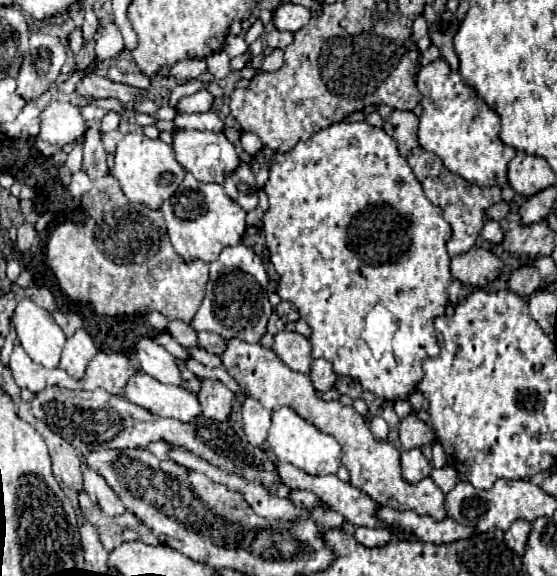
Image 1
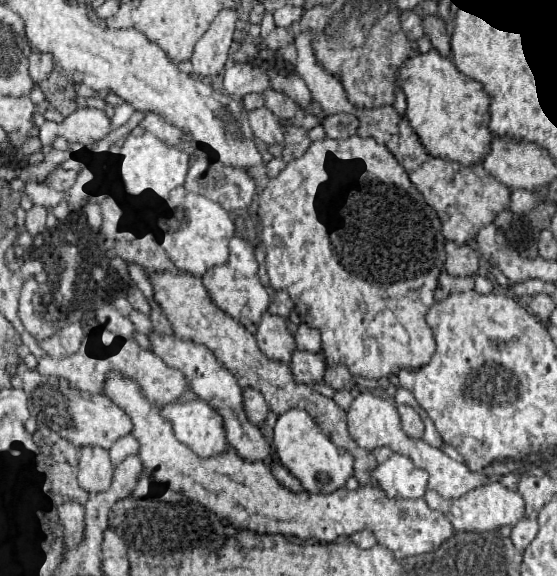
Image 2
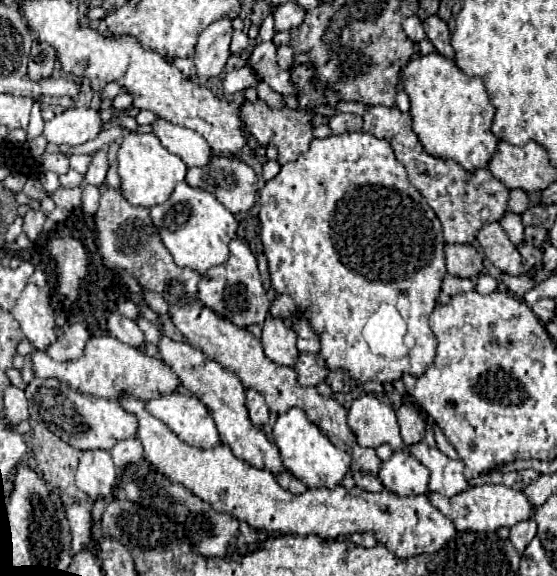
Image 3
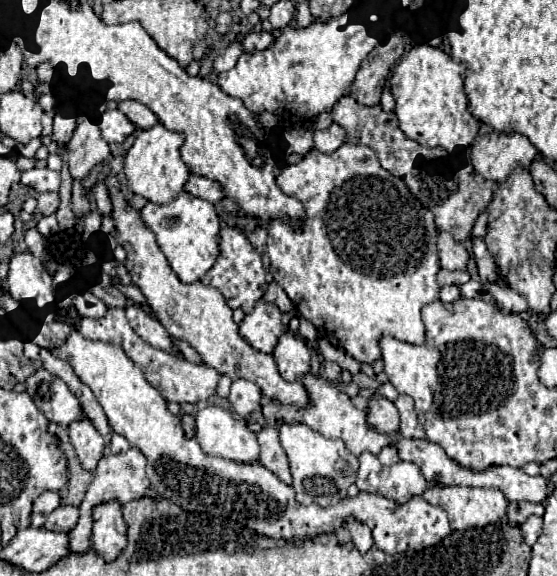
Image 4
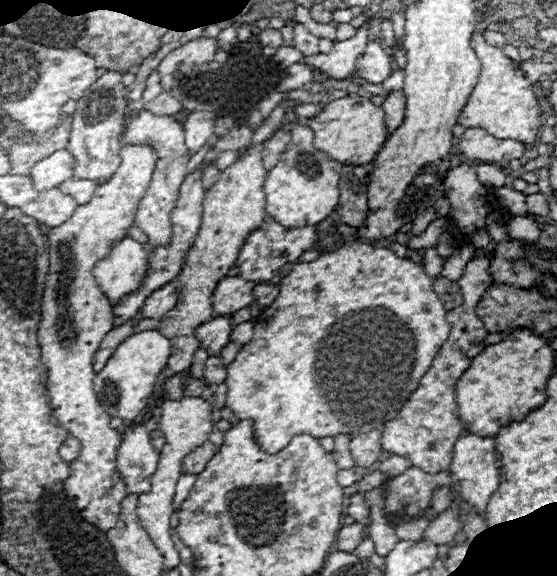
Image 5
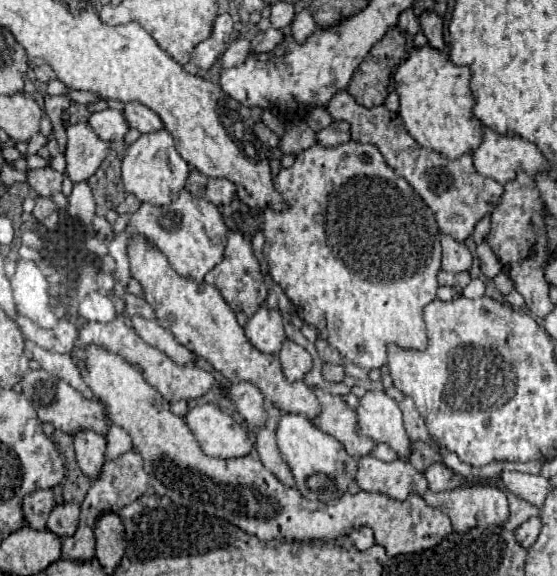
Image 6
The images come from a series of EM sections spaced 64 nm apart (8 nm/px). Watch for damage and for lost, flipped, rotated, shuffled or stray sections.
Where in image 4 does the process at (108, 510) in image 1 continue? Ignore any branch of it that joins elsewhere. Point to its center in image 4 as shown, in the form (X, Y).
(89, 446)

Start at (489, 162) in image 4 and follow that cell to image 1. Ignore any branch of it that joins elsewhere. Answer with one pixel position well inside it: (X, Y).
(528, 174)

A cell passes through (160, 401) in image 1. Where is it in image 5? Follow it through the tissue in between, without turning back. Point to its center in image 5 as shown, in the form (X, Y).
(120, 273)

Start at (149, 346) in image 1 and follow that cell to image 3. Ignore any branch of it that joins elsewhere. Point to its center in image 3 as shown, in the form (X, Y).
(127, 330)

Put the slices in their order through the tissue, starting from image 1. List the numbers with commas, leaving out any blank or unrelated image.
1, 3, 2, 5, 6, 4

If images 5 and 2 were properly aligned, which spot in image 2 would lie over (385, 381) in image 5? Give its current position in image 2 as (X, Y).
(401, 218)

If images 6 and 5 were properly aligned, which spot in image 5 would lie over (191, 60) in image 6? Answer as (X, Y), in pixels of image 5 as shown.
(465, 131)

